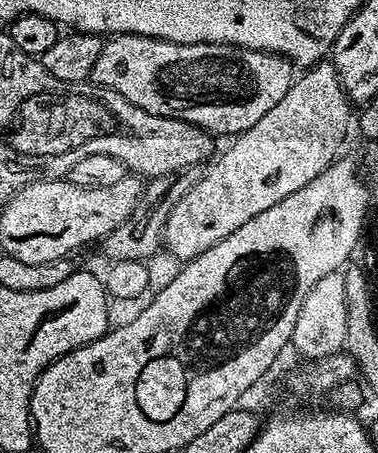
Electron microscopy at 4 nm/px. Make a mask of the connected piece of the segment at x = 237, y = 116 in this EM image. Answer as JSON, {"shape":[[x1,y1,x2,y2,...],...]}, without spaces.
{"shape":[[123,34,104,40,102,54,94,58,90,73,91,83,114,90,114,94,122,94,126,102,134,102,134,106,150,114,173,116,196,124,217,137,227,138,250,130,250,126,254,126,254,122,258,122,266,110,274,110,274,106,282,102,293,79,293,67,271,52,255,52,231,44,172,44,168,40,155,40,153,36]]}

